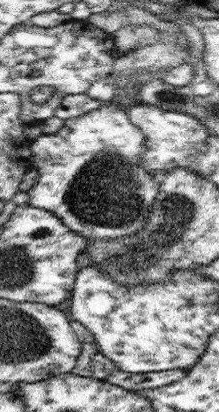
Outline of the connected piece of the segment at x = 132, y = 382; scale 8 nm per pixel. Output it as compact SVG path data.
M99 352L92 357L91 369L93 377L133 391L160 388L175 381L181 381L188 374L186 369L170 369L144 374L129 373L119 369L114 361Z

